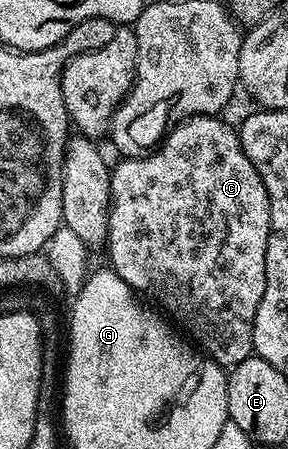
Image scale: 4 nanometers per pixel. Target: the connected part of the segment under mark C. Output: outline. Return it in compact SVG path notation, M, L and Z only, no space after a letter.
M200 114L197 118L185 118L165 136L164 141L152 153L146 154L142 158L124 158L111 167L106 251L108 250L108 258L112 261L109 262L110 269L131 290L135 290L137 295L143 296L145 299L153 298L157 302L155 305L177 327L185 326L192 333L190 335L191 341L203 353L214 359L219 366L231 368L242 364L242 360L253 357L254 354L252 348L254 316L258 310L258 304L262 300L262 292L266 288L266 244L272 225L270 224L270 202L266 188L262 184L262 176L258 176L254 164L250 164L246 152L242 152L239 133L233 127L231 130L222 119L223 117L210 114Z

